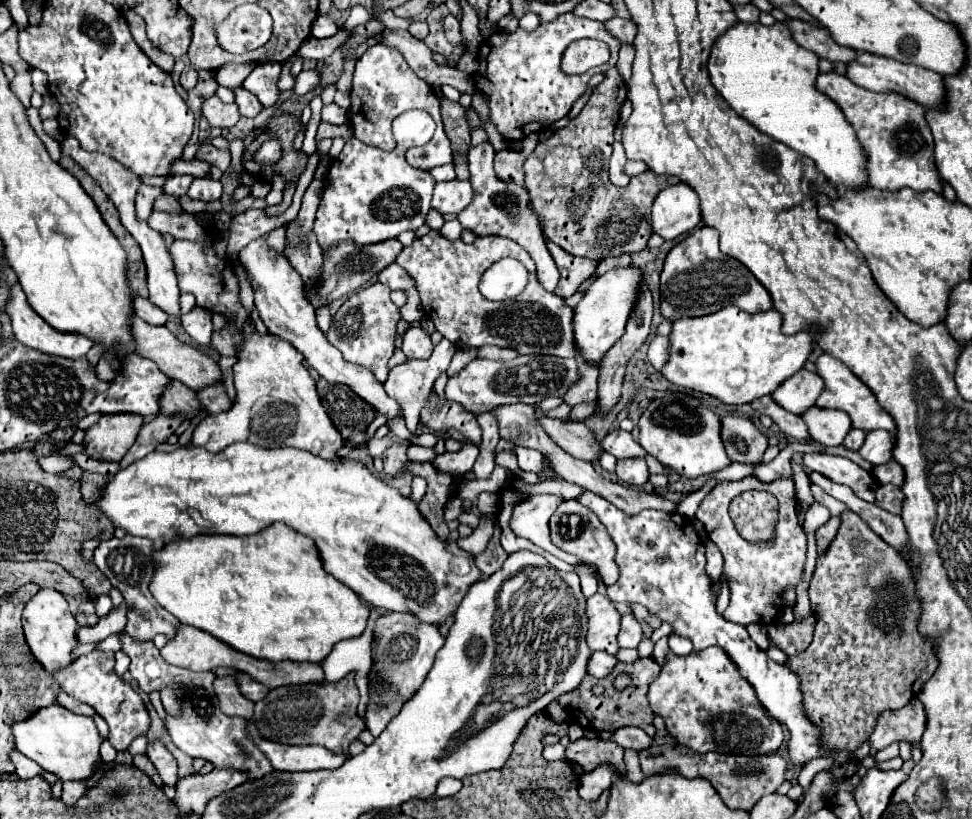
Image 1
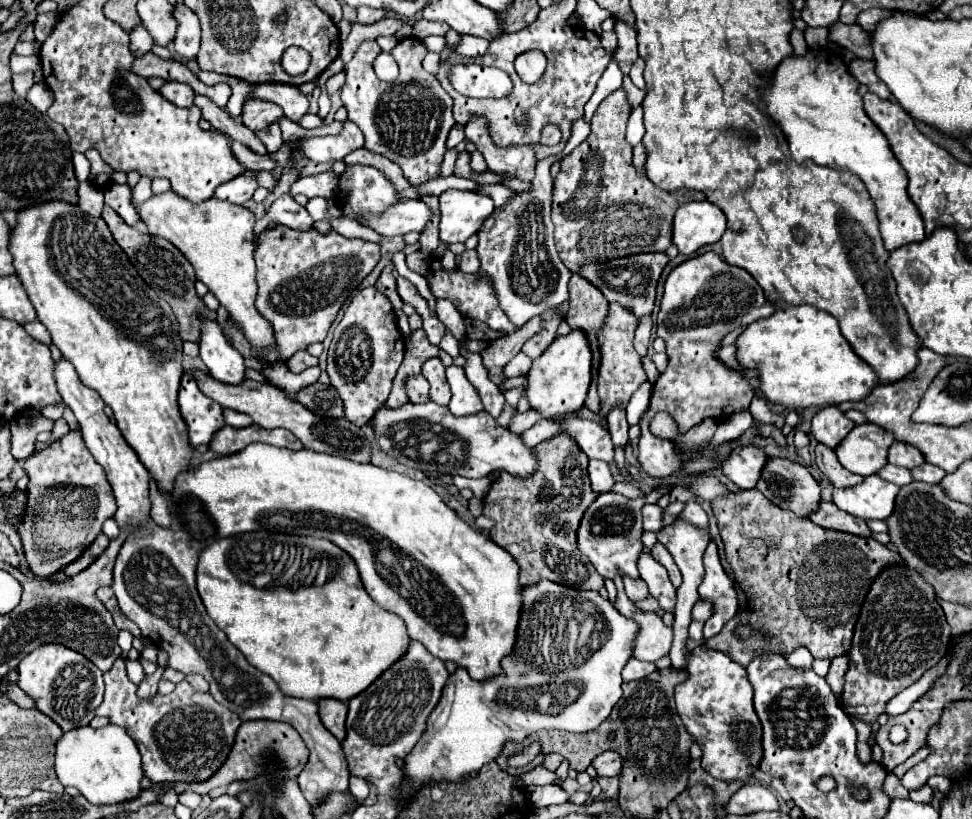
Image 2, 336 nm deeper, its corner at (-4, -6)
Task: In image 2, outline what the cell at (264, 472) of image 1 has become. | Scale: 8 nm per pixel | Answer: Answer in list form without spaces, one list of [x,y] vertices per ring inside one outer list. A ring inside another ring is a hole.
[[[249,444],[241,452],[181,472],[169,498],[169,512],[179,522],[183,520],[183,500],[201,502],[203,512],[211,516],[215,528],[213,538],[255,530],[279,530],[293,536],[331,540],[355,560],[367,594],[385,610],[401,616],[407,634],[419,640],[431,654],[465,666],[475,680],[501,672],[499,662],[511,650],[515,624],[519,622],[519,566],[509,552],[465,524],[429,484],[373,464],[357,464],[307,448],[287,450],[269,444]]]

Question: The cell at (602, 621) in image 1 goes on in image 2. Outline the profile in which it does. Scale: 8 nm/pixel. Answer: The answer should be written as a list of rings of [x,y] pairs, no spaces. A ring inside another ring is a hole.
[[[623,580],[615,582],[617,584],[617,600],[613,606],[627,618],[635,620],[639,626],[639,632],[633,640],[633,658],[643,660],[643,662],[655,662],[657,658],[669,654],[671,642],[673,642],[673,632],[667,628],[661,620],[659,614],[655,612],[641,612],[631,604],[623,592]]]

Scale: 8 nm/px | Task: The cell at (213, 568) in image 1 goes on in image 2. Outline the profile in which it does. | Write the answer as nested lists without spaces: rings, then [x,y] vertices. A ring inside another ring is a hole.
[[[247,532],[247,534],[239,534],[237,538],[217,538],[199,556],[197,590],[207,608],[207,614],[227,634],[229,642],[243,652],[243,656],[247,658],[249,664],[253,664],[257,670],[271,676],[287,696],[307,698],[307,700],[337,698],[337,700],[347,702],[347,700],[351,700],[351,696],[357,696],[359,692],[363,692],[363,688],[367,688],[367,684],[371,684],[371,680],[375,680],[375,676],[379,676],[379,672],[383,672],[383,668],[389,668],[403,654],[403,648],[407,648],[407,644],[409,644],[409,636],[405,632],[403,620],[399,616],[395,616],[393,612],[383,610],[379,604],[375,604],[369,598],[369,594],[365,592],[365,588],[359,580],[355,562],[347,556],[347,552],[343,552],[339,546],[331,544],[329,540],[301,538],[301,536],[297,538],[297,536],[269,534],[269,532]]]

